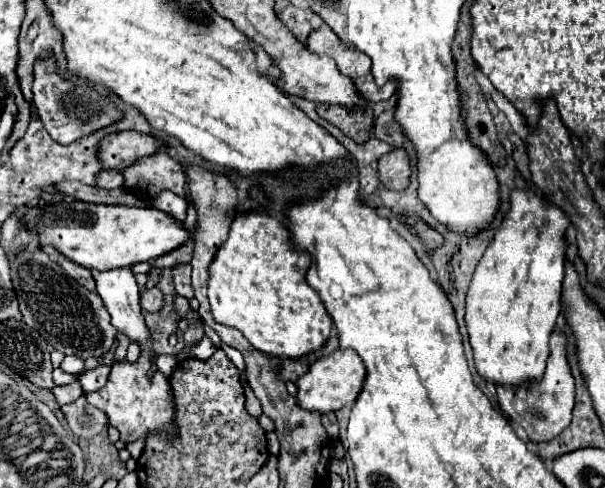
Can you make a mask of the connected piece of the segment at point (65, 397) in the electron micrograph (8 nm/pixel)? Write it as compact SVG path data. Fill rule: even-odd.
M72 381L70 385L54 387L52 393L54 393L56 401L58 401L60 405L64 405L64 403L72 403L72 401L76 401L76 399L82 395L82 387L80 387L78 381Z

